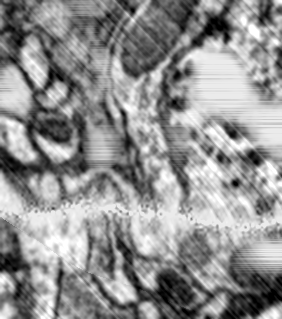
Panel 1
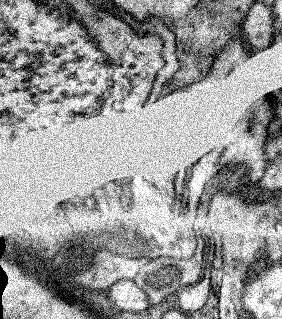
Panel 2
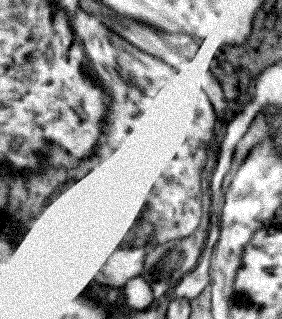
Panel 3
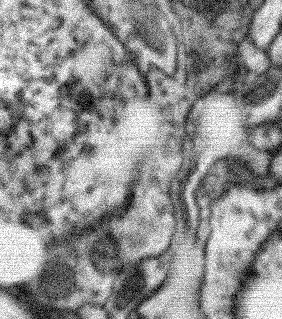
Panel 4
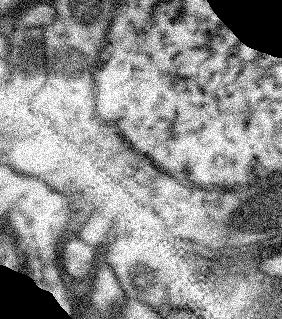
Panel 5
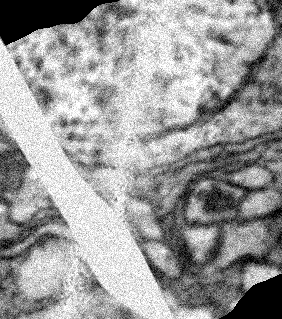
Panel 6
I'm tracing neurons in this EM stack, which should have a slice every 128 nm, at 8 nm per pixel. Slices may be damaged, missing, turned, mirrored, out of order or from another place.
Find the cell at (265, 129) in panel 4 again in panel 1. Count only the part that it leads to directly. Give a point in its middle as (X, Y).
(44, 185)

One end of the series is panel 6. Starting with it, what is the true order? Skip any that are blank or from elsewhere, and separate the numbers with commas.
6, 5, 1, 4, 2, 3

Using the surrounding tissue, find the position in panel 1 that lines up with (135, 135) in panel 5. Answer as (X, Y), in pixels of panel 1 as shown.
(185, 170)

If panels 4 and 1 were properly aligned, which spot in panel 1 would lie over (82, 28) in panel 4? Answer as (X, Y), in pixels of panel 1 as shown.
(237, 39)

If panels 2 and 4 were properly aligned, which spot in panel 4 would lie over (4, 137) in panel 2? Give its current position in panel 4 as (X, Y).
(39, 203)

